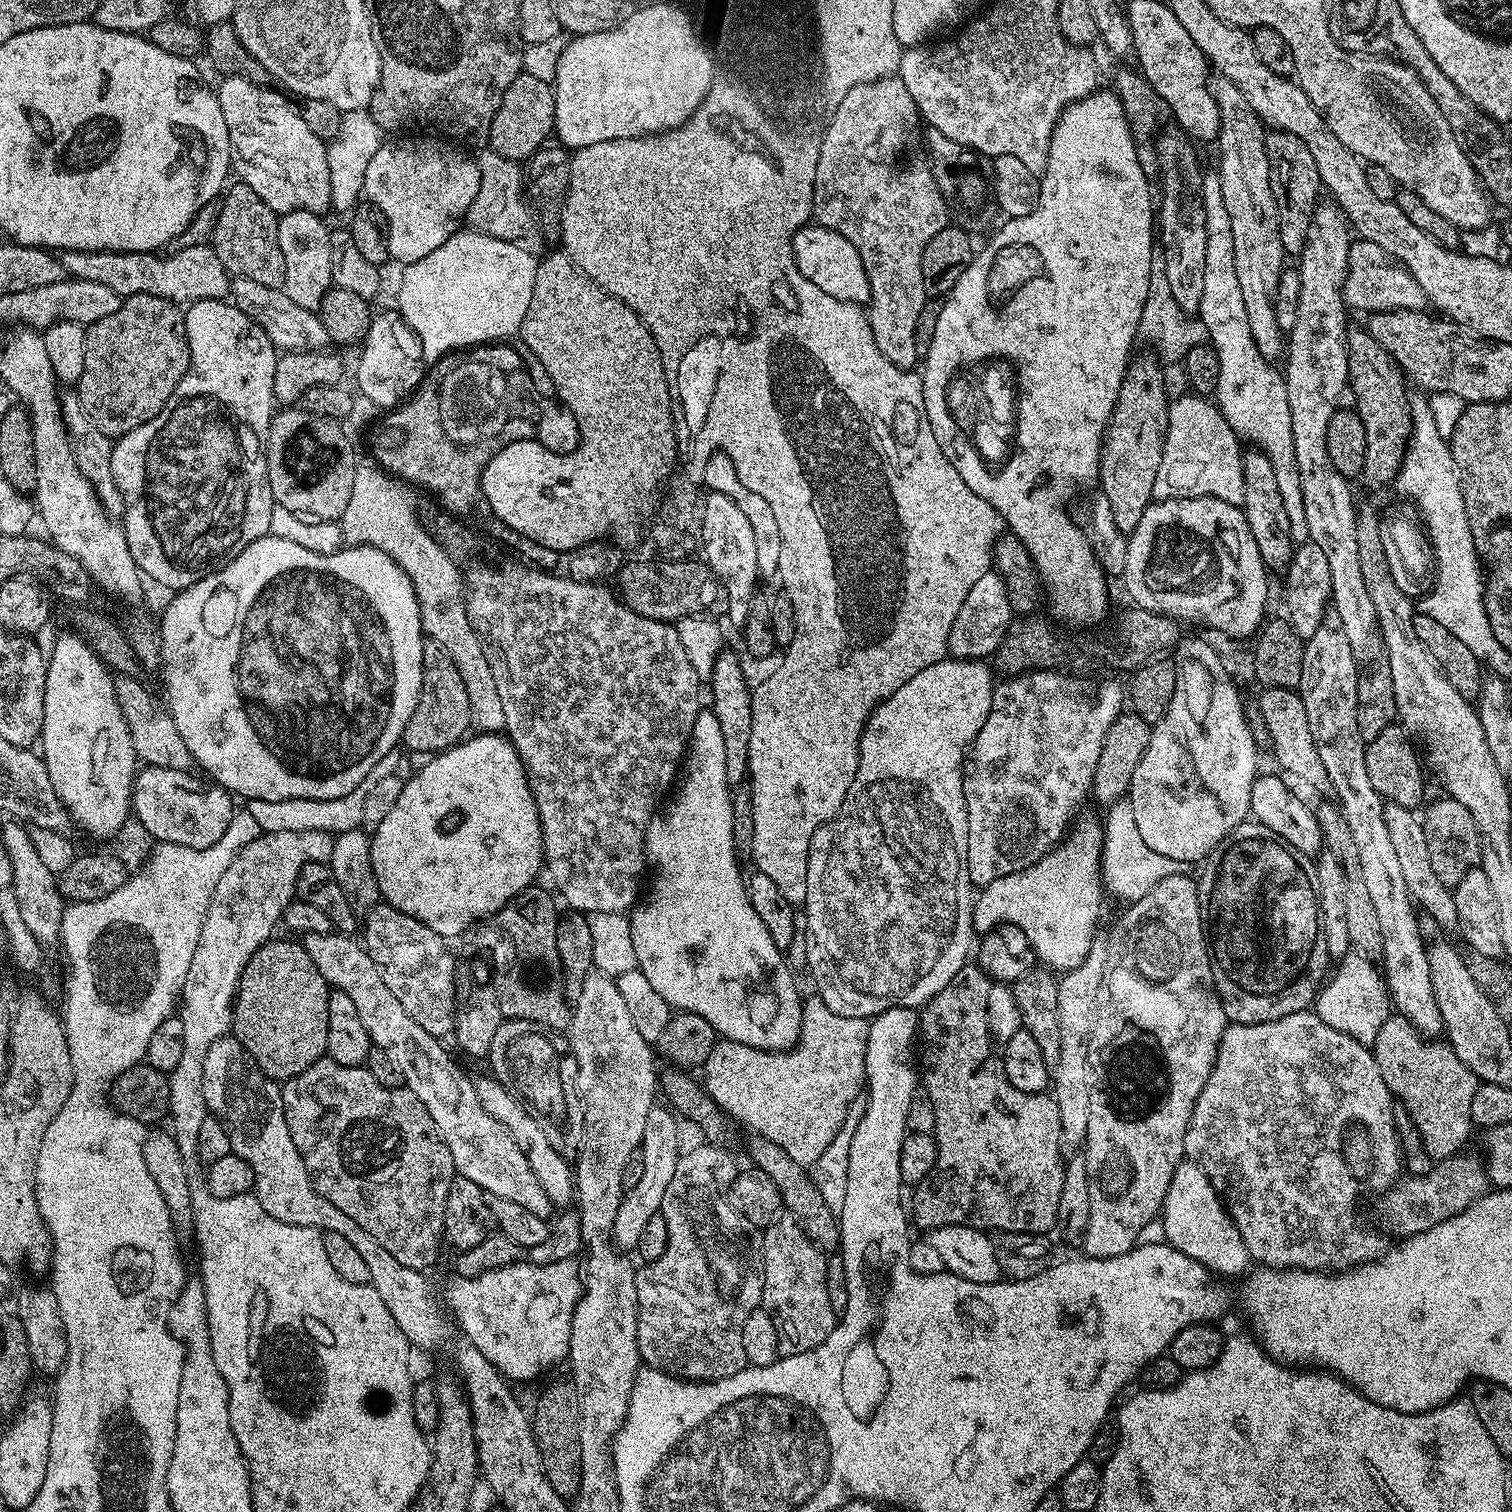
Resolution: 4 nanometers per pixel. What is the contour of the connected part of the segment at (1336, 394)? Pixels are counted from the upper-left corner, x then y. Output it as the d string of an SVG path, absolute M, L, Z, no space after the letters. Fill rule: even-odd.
M1321 202L1317 204L1314 210L1314 218L1310 222L1310 230L1306 230L1306 246L1300 252L1298 257L1298 271L1301 278L1301 290L1298 295L1297 322L1295 322L1291 331L1286 336L1286 357L1288 361L1282 364L1282 375L1284 377L1284 385L1286 386L1286 394L1290 398L1290 426L1294 430L1294 458L1298 466L1298 478L1302 486L1302 507L1306 509L1306 530L1308 531L1308 540L1311 543L1322 546L1322 554L1326 554L1326 562L1330 566L1330 586L1332 587L1332 595L1330 597L1331 607L1338 614L1338 618L1342 618L1342 630L1346 630L1346 638L1350 641L1350 650L1354 658L1361 665L1368 666L1373 662L1379 661L1382 656L1382 641L1378 635L1376 626L1376 615L1374 614L1374 602L1370 602L1370 593L1366 591L1366 581L1362 578L1362 561L1358 558L1358 538L1356 537L1356 514L1358 511L1357 501L1352 501L1352 488L1349 477L1338 474L1338 470L1334 470L1334 466L1330 462L1330 454L1326 450L1326 426L1330 426L1330 418L1336 413L1338 405L1341 403L1340 395L1345 395L1346 385L1348 382L1348 333L1350 325L1348 325L1349 313L1346 311L1344 303L1344 279L1346 278L1346 270L1348 269L1348 246L1350 243L1350 225L1344 216L1344 211L1340 209L1335 202Z

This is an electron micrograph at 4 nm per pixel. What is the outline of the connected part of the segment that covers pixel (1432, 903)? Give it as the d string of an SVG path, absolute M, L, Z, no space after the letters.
M1391 802L1385 803L1384 817L1386 830L1390 830L1390 842L1394 851L1398 853L1398 863L1402 866L1402 878L1406 878L1408 893L1413 901L1428 911L1428 916L1434 923L1441 924L1444 928L1455 929L1458 925L1458 912L1454 906L1452 889L1443 885L1441 879L1434 874L1429 847L1426 844L1427 834L1423 832L1423 819L1413 809Z

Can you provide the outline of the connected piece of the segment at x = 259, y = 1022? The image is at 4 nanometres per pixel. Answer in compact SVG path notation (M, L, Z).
M273 938L252 955L250 962L246 962L240 987L236 990L232 1032L270 1079L277 1082L289 1080L314 1066L314 1062L325 1059L328 1050L326 1026L330 1022L329 991L330 985L322 974L318 974L318 966L314 966L310 954L306 954L303 943Z

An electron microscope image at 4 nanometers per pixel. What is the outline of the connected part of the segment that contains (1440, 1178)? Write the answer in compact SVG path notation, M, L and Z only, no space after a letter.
M1457 1154L1448 1156L1445 1160L1437 1160L1425 1176L1412 1176L1409 1180L1401 1179L1383 1193L1383 1231L1388 1234L1393 1232L1396 1238L1413 1236L1430 1230L1430 1226L1438 1226L1462 1214L1462 1210L1466 1210L1475 1200L1482 1198L1490 1188L1485 1161L1479 1155L1478 1157L1464 1155Z

